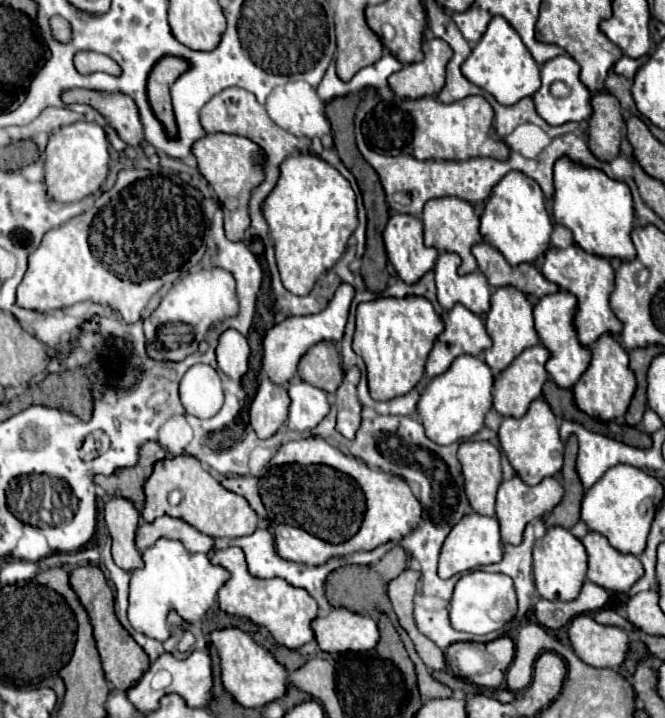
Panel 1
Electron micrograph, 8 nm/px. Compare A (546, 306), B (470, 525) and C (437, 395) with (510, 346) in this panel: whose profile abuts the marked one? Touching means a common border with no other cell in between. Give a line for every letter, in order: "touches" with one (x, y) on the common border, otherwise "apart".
A: touches (534, 322)
B: apart
C: touches (488, 365)

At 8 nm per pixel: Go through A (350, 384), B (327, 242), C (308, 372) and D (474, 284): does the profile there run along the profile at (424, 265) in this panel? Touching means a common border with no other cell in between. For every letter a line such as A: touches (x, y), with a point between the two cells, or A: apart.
A: apart
B: apart
C: apart
D: touches (435, 261)

